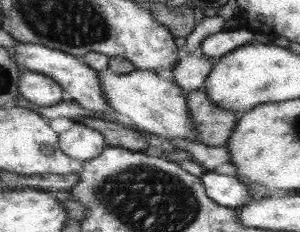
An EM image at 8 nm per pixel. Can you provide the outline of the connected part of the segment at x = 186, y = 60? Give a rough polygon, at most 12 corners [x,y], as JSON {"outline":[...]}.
{"outline":[[182,53],[167,76],[184,95],[204,89],[211,67]]}

